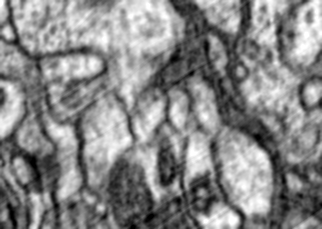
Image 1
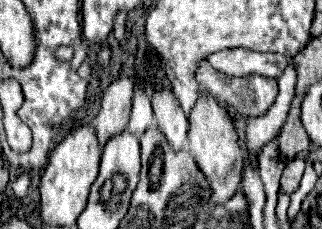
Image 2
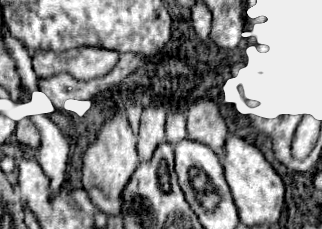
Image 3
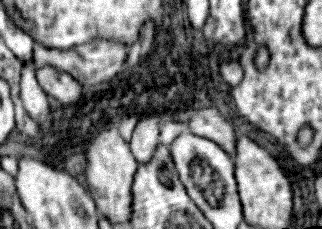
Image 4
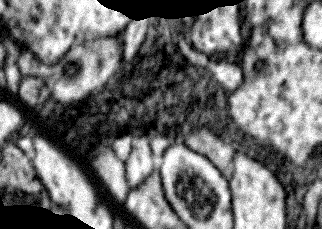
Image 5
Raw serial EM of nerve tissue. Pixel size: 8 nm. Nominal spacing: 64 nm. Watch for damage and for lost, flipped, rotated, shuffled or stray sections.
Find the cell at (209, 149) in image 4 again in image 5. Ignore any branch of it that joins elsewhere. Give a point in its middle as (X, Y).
(208, 209)

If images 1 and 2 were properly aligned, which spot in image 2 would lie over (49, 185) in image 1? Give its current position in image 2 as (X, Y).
(270, 188)

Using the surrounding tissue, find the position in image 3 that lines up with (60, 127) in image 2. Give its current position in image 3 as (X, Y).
(261, 131)

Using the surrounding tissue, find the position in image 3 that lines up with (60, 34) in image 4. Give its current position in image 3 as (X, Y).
(56, 36)

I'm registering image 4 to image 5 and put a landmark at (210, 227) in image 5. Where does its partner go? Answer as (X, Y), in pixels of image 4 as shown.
(220, 211)

